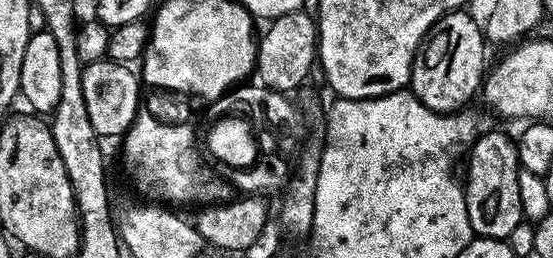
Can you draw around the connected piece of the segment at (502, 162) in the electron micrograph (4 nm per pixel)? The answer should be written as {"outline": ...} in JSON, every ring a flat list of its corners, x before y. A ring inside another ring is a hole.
{"outline":[[489,129,477,136,467,155,464,196,467,198,467,216,470,217,472,232,481,238,507,240,524,219,517,181,520,166,516,142,500,131]]}

